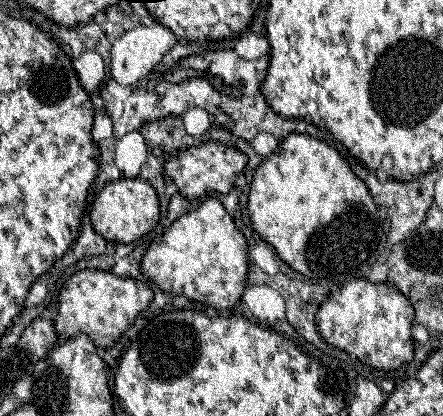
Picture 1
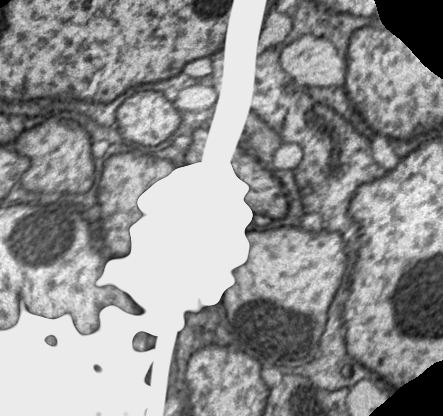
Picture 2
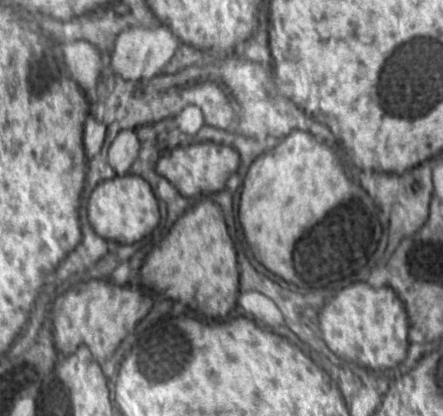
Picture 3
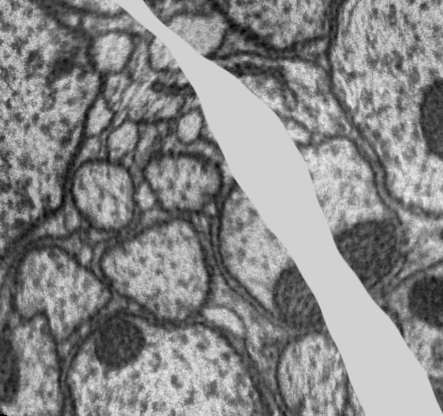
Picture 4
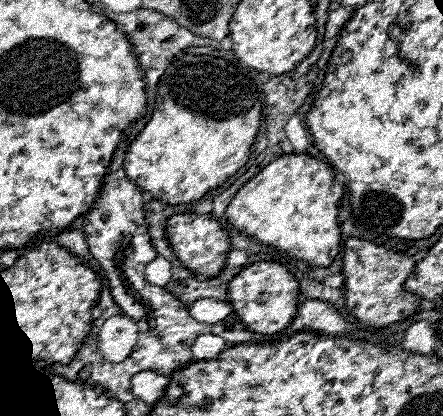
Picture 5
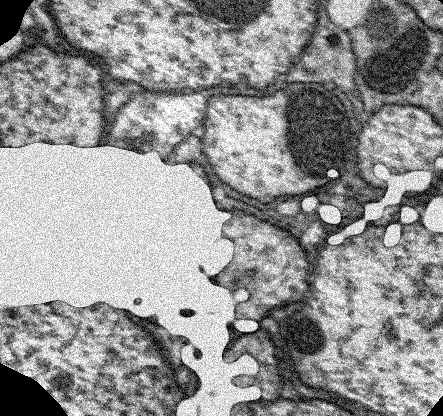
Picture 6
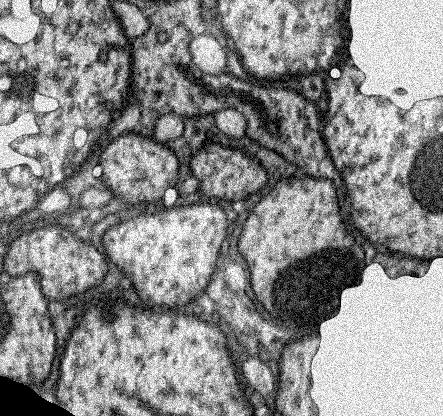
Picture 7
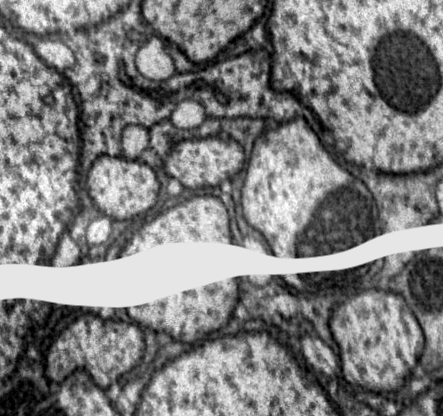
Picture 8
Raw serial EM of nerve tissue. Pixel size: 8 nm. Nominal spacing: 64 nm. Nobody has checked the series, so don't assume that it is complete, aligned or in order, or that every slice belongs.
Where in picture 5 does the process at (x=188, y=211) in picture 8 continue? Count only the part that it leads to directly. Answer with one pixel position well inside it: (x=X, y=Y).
(x=293, y=201)

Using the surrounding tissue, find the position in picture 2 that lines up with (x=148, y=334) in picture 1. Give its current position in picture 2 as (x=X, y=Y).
(x=51, y=211)

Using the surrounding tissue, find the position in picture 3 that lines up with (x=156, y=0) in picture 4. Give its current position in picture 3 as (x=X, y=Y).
(x=94, y=18)

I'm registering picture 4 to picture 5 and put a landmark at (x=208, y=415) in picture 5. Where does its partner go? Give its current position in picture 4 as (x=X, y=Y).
(x=38, y=82)

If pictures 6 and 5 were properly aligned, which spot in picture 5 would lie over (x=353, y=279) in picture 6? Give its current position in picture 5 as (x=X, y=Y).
(x=356, y=138)

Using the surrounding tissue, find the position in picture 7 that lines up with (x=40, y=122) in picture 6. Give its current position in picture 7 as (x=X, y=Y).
(x=262, y=12)

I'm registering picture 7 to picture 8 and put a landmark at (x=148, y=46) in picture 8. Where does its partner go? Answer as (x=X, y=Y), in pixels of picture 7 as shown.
(x=210, y=38)

